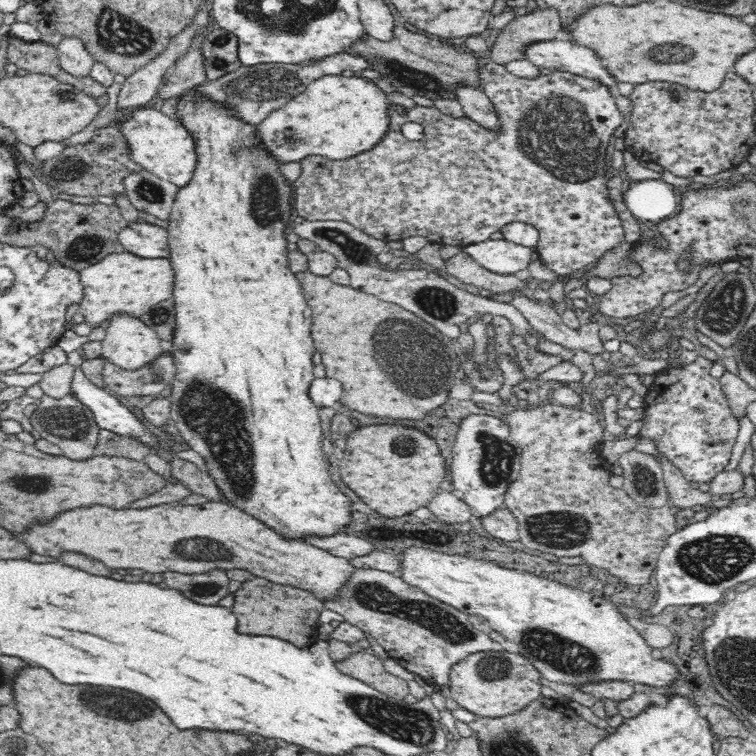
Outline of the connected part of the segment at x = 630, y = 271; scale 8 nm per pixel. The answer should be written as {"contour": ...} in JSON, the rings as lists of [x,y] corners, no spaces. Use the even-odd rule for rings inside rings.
{"contour":[[[622,241],[613,249],[607,250],[598,260],[596,266],[585,274],[586,278],[597,276],[610,281],[618,276],[642,276],[642,267],[638,261],[630,259],[630,250],[634,243]]]}

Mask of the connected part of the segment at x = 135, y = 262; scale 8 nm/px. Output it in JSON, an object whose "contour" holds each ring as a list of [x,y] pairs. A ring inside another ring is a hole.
{"contour":[[[120,250],[106,255],[97,263],[79,272],[83,297],[79,311],[93,330],[99,330],[112,316],[132,316],[140,319],[154,305],[173,296],[174,271],[169,258],[140,258]]]}

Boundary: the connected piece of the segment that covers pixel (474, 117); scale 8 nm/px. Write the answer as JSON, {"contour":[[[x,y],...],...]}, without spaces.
{"contour":[[[463,85],[457,91],[457,100],[463,106],[466,117],[488,130],[500,131],[500,118],[495,106],[482,91]]]}

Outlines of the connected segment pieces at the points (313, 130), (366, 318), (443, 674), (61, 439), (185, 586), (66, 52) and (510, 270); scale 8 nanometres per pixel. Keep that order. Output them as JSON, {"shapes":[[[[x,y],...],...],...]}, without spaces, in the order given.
{"shapes":[[[[329,75],[310,82],[310,86],[292,98],[279,110],[274,110],[264,122],[258,125],[257,136],[266,144],[268,152],[278,162],[300,162],[306,156],[322,156],[334,161],[358,156],[360,152],[372,150],[390,128],[388,96],[372,81],[359,75],[346,78],[342,75]]],[[[308,270],[295,273],[295,277],[299,280],[303,295],[312,308],[312,318],[318,320],[316,324],[322,324],[322,328],[316,326],[316,334],[312,328],[312,338],[316,350],[322,354],[326,376],[342,380],[344,390],[340,396],[340,404],[348,406],[350,410],[358,410],[362,414],[380,418],[422,420],[432,410],[446,402],[451,386],[459,380],[468,383],[468,377],[463,377],[462,374],[462,353],[458,354],[458,346],[454,346],[450,338],[444,337],[423,321],[422,317],[401,306],[356,290],[350,285],[335,283],[329,276],[318,276]]],[[[358,569],[342,587],[336,599],[322,601],[325,608],[344,616],[344,620],[370,634],[387,651],[388,658],[435,688],[449,687],[453,666],[469,654],[484,653],[485,650],[503,652],[502,643],[479,630],[470,622],[470,616],[446,602],[431,598],[397,574]]],[[[71,392],[60,400],[44,394],[41,398],[41,404],[30,416],[30,422],[33,426],[32,432],[36,430],[36,434],[40,438],[57,444],[66,457],[72,460],[88,460],[95,455],[98,432],[101,428],[97,425],[93,413]]],[[[216,570],[205,574],[164,573],[162,584],[166,589],[178,590],[197,604],[217,606],[229,595],[229,579],[226,571]]],[[[64,36],[57,47],[61,68],[78,79],[88,77],[95,61],[84,43],[75,36]]],[[[488,239],[462,248],[484,268],[498,274],[516,274],[532,262],[535,248],[522,246],[506,239]]]]}

